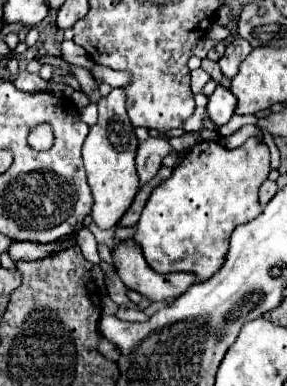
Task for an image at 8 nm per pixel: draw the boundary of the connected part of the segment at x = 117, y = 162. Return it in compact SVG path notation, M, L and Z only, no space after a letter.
M113 88L111 94L103 96L97 106L99 106L99 120L89 130L89 136L83 144L83 160L85 160L87 180L95 198L91 216L101 230L107 230L121 220L121 216L127 212L139 190L139 178L135 172L135 150L139 140L125 110L123 88Z

